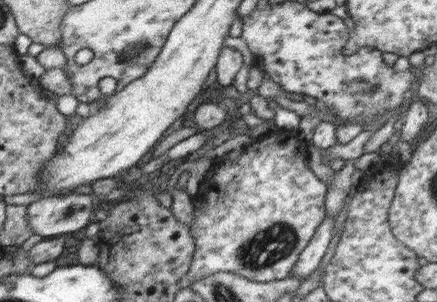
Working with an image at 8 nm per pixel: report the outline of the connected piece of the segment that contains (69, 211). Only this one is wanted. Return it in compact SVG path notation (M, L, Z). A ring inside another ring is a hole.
M58 194L27 206L27 224L43 238L63 236L87 227L96 201L87 194Z

